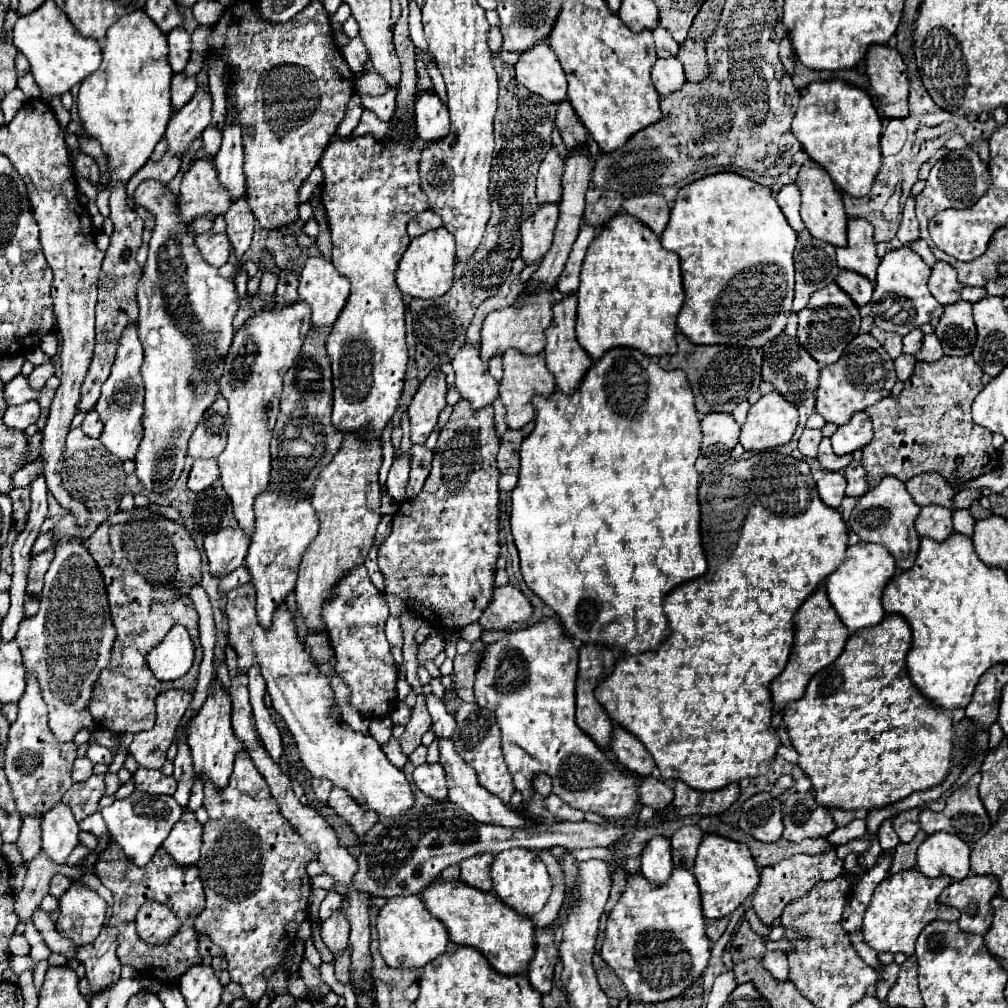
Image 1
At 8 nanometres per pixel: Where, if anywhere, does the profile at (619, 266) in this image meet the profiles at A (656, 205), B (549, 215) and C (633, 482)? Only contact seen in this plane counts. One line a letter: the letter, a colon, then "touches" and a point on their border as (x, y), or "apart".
A: touches (641, 223)
B: apart
C: touches (628, 347)

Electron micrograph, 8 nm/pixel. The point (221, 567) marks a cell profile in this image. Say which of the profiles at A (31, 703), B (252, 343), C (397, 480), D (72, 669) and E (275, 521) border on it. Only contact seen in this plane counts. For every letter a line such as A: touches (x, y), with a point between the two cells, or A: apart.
A: apart
B: touches (244, 530)
C: apart
D: apart
E: touches (247, 550)

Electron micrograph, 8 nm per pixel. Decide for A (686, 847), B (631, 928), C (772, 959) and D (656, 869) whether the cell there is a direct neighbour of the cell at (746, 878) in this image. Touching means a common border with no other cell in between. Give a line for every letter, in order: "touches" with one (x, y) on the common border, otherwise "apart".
A: touches (697, 852)
B: touches (699, 896)
C: apart
D: apart

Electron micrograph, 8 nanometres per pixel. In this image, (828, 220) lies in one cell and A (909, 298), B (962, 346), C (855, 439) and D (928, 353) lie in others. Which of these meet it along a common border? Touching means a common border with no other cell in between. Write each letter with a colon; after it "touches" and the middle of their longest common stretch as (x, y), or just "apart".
A: apart
B: apart
C: apart
D: apart

